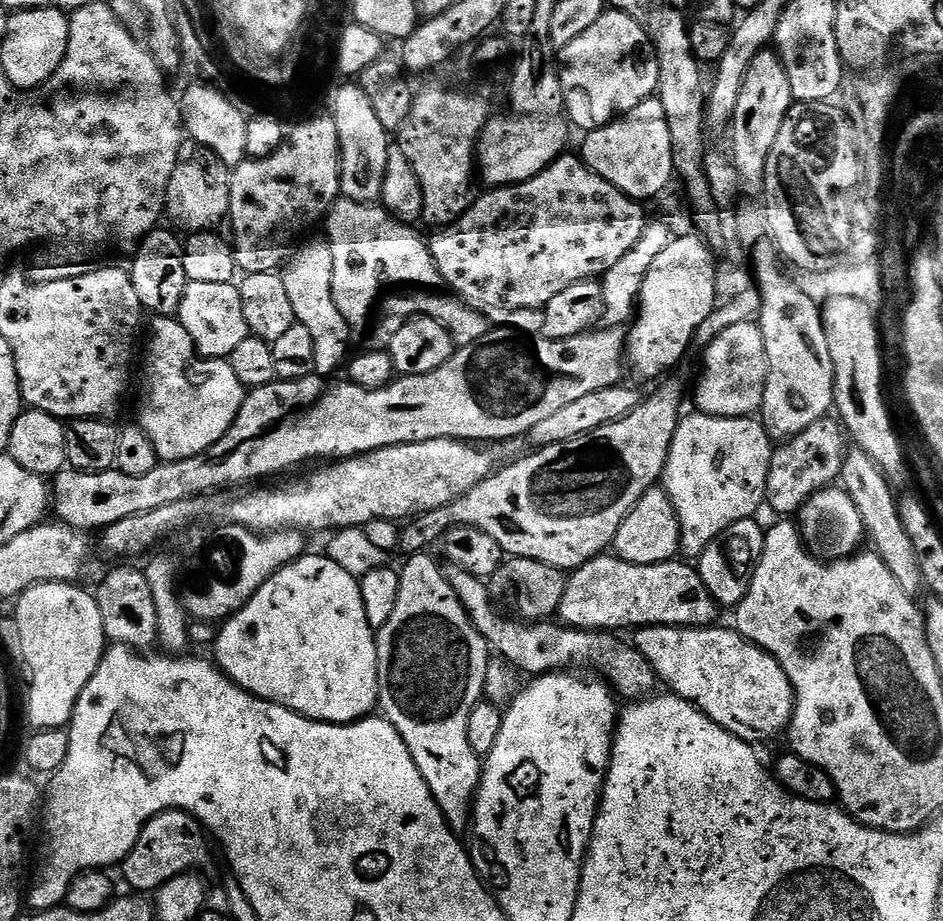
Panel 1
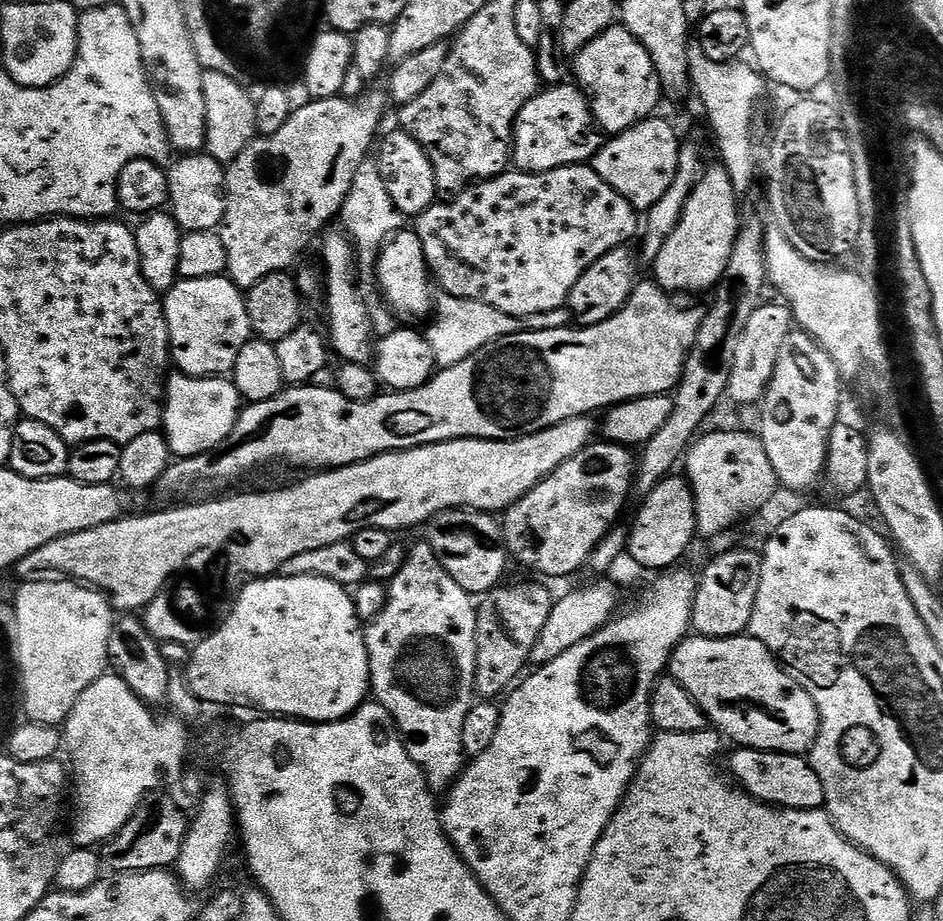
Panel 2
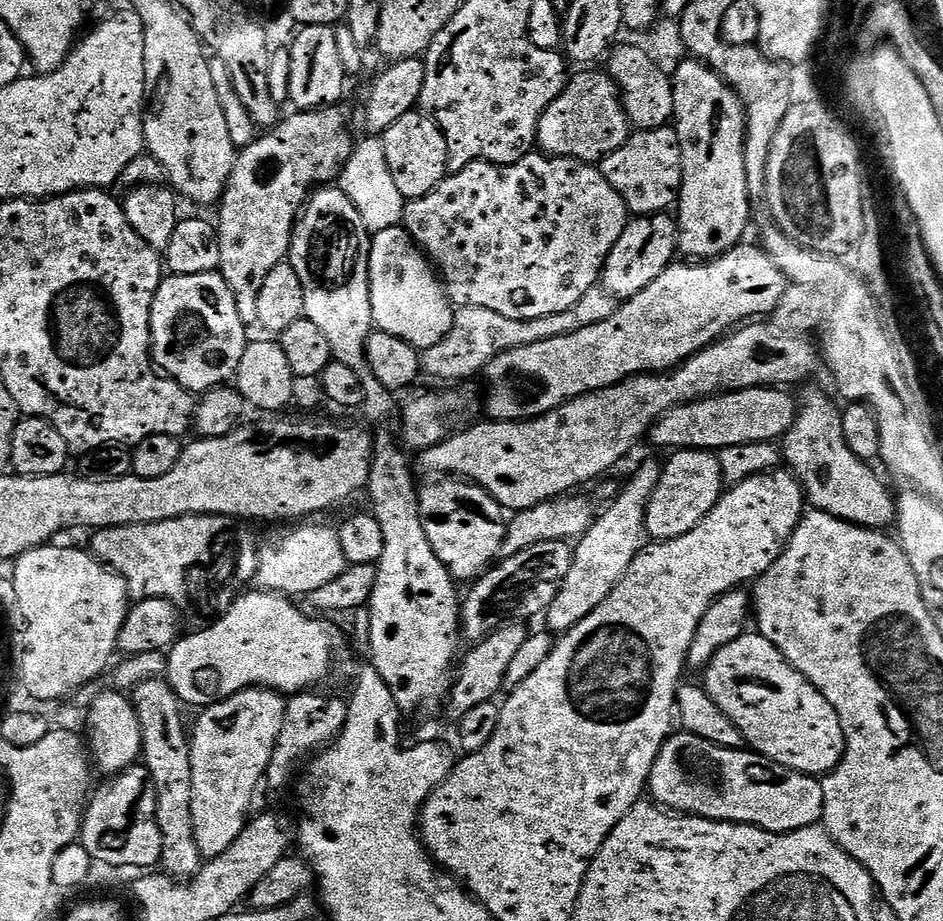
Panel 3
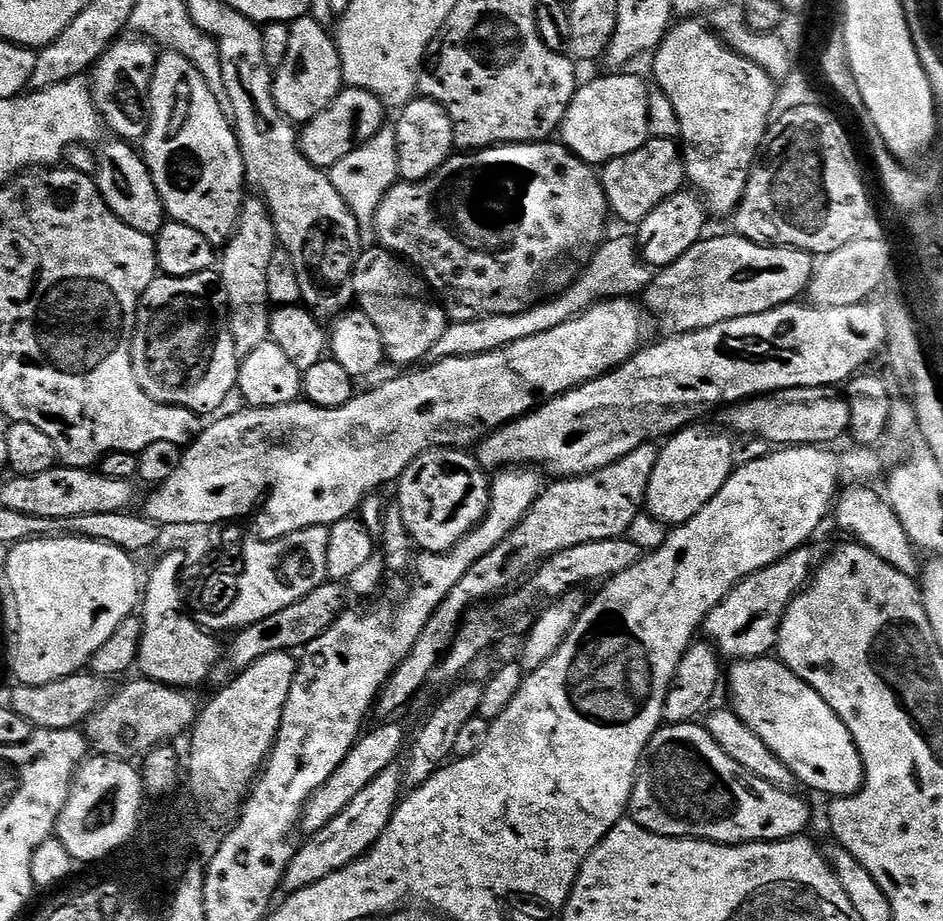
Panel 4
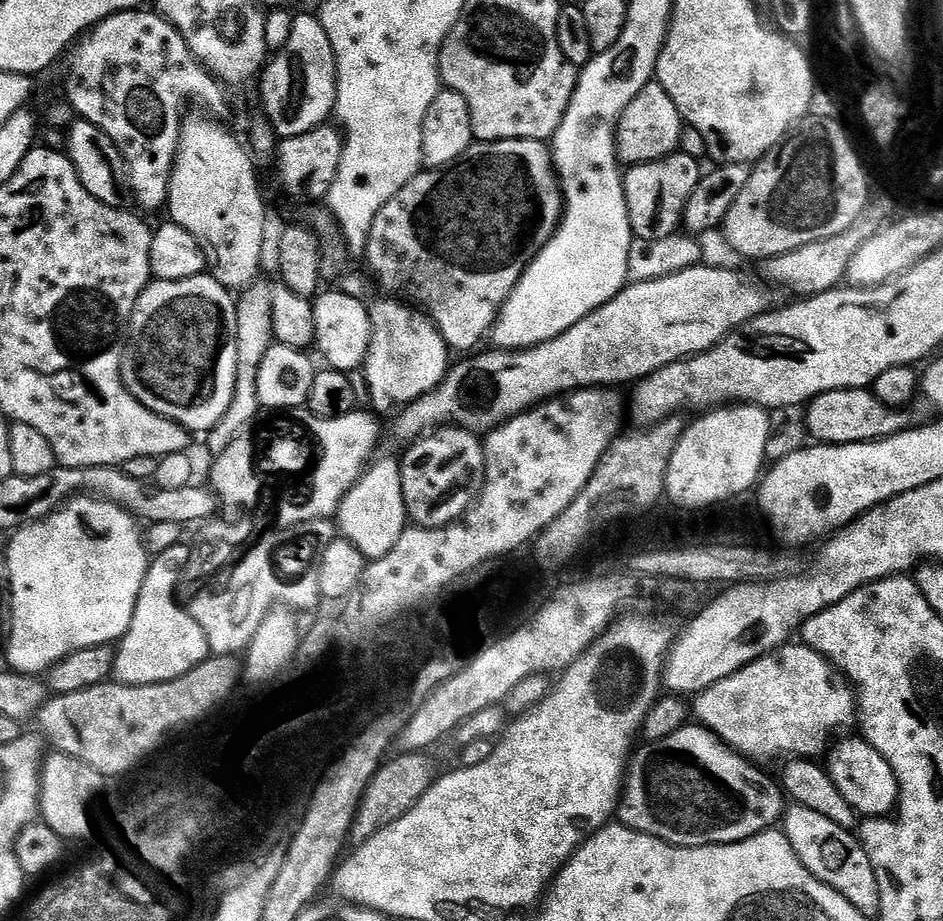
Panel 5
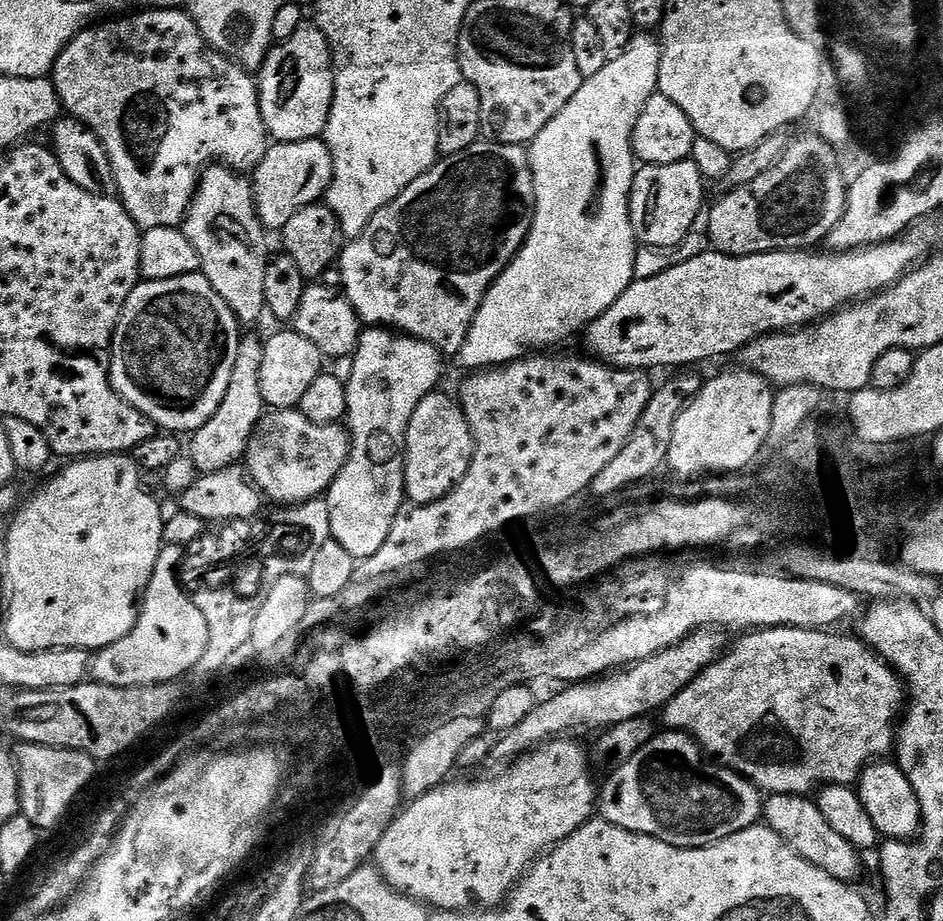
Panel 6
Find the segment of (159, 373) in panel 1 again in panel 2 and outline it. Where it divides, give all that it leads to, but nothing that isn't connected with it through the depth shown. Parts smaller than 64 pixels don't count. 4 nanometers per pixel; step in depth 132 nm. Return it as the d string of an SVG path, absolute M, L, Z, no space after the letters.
M169 375L166 381L162 431L168 437L173 457L201 456L213 452L234 430L240 417L242 397L231 379L218 376Z

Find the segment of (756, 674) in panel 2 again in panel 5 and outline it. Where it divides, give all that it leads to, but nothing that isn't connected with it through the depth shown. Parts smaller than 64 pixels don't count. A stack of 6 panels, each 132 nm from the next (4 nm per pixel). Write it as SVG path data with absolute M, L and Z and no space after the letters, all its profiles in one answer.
M840 740L836 745L831 745L827 756L826 767L834 786L838 786L842 797L861 817L884 818L897 807L900 787L894 778L894 770L890 762L886 762L886 758L882 758L882 754L878 754L878 750L874 750L867 740Z

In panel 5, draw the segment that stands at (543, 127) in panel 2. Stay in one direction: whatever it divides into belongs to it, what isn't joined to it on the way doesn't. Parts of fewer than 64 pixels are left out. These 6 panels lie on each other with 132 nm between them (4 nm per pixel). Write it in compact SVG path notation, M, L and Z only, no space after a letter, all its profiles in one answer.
M658 83L646 85L614 121L619 163L624 166L649 164L673 155L680 146L681 127L682 121L674 102L670 102L670 94L666 94Z

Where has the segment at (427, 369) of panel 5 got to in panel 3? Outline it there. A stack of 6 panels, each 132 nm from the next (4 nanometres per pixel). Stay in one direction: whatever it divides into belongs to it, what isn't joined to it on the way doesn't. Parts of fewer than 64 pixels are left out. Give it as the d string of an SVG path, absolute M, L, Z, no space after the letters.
M402 226L372 236L370 306L373 325L379 331L394 334L417 350L438 346L450 334L456 317L453 301L432 261Z

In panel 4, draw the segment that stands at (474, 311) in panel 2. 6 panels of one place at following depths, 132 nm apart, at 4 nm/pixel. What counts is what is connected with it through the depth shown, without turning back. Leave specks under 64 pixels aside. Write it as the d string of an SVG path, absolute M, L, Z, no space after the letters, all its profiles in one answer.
M631 235L616 236L613 240L611 238L605 239L593 252L596 253L593 254L588 269L573 282L572 289L565 296L560 296L557 300L550 301L549 304L537 303L525 312L519 312L518 314L480 316L477 320L449 323L448 328L442 334L442 338L438 338L438 342L434 342L434 346L430 346L427 359L435 362L446 358L458 358L459 356L481 356L499 348L509 348L514 342L522 342L522 338L534 338L534 334L546 334L546 330L554 330L554 326L562 326L562 322L572 320L594 304L601 303L609 298L636 298L647 292L649 286L652 285L653 269L649 268L640 259L635 239Z

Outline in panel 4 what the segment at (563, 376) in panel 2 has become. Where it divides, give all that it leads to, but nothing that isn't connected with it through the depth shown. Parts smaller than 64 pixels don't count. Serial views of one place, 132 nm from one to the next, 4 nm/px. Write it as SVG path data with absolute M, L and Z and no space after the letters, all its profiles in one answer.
M735 234L710 236L690 246L690 250L686 250L686 254L682 254L682 258L678 258L673 264L659 269L653 275L652 285L643 293L643 307L649 313L652 311L654 315L661 316L669 333L697 332L730 318L762 314L783 304L799 301L807 293L814 271L814 257L811 252L803 252L800 248L755 244Z

